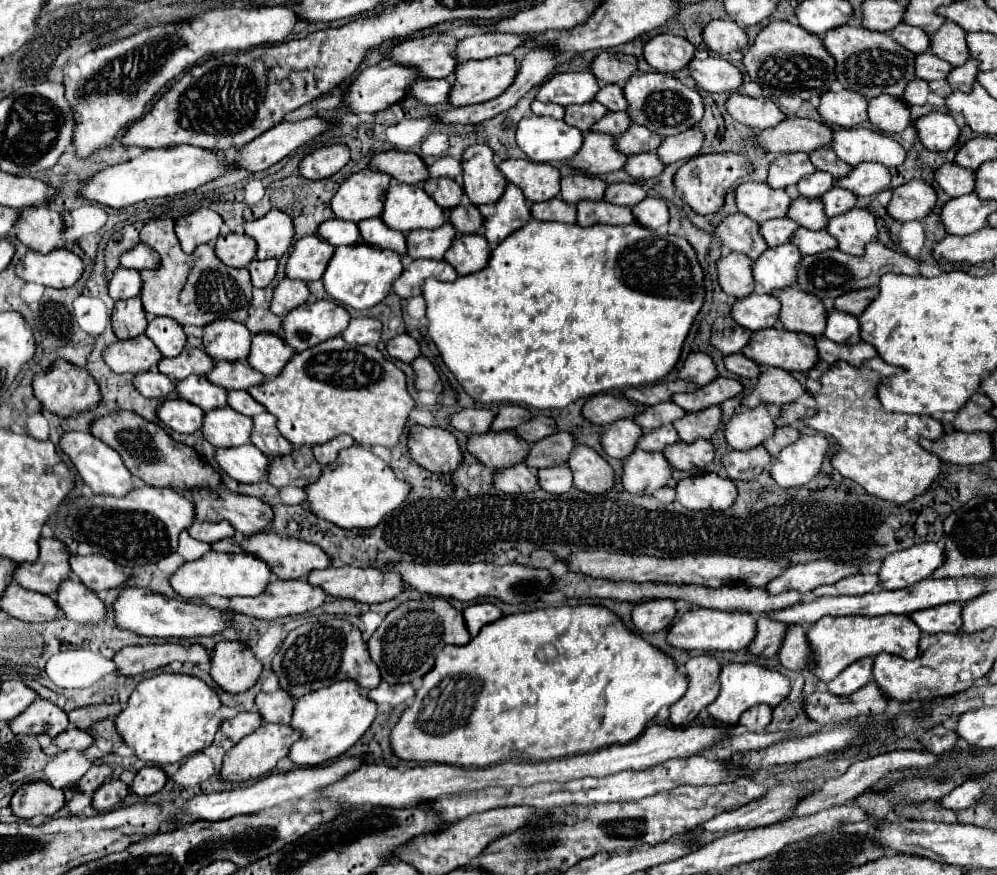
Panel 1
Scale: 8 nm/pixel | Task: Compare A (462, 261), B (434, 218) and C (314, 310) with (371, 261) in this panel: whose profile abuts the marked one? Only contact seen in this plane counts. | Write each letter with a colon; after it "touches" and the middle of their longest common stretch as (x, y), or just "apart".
A: apart
B: apart
C: touches (337, 302)

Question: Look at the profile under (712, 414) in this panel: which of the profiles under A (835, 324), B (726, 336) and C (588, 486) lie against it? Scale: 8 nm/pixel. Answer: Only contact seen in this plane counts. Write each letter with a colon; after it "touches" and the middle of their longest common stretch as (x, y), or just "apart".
A: apart
B: apart
C: apart

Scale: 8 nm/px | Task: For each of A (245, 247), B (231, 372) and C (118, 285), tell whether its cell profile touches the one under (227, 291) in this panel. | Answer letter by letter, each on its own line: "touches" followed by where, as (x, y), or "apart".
A: touches (222, 261)
B: apart
C: touches (141, 283)

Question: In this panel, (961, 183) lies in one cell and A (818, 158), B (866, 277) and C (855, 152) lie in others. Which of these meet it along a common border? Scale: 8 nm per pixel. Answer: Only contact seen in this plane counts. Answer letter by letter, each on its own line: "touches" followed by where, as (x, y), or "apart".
A: apart
B: apart
C: apart

